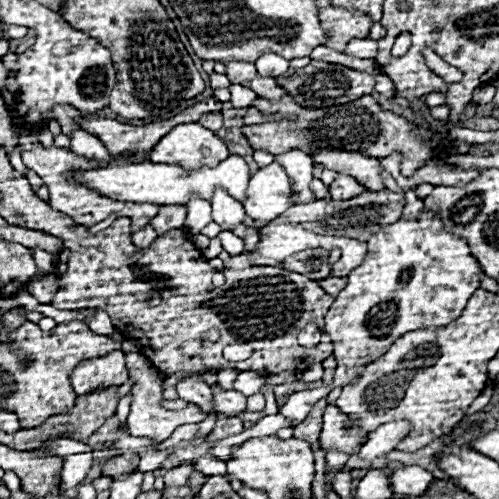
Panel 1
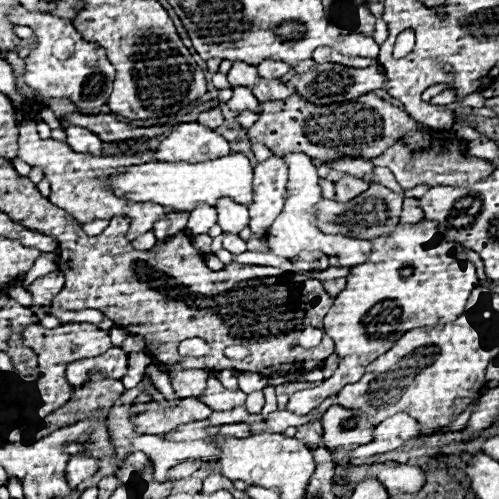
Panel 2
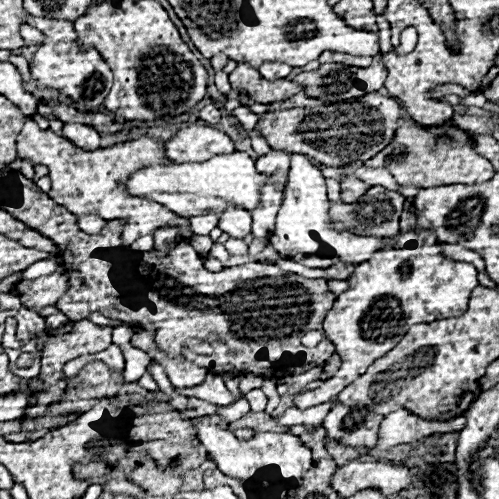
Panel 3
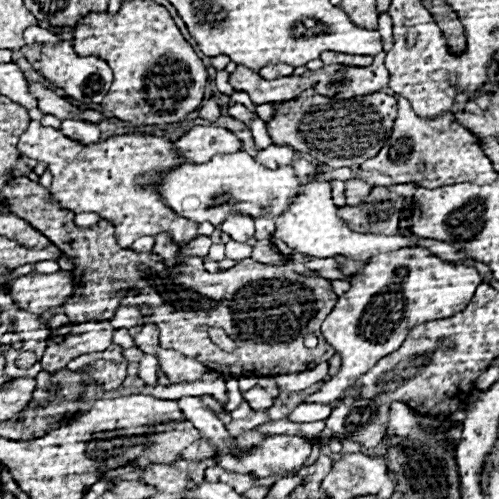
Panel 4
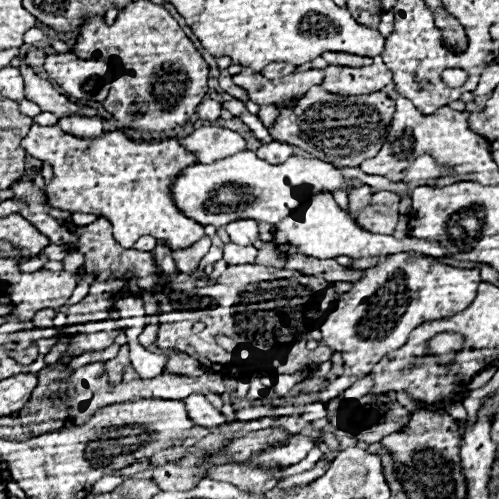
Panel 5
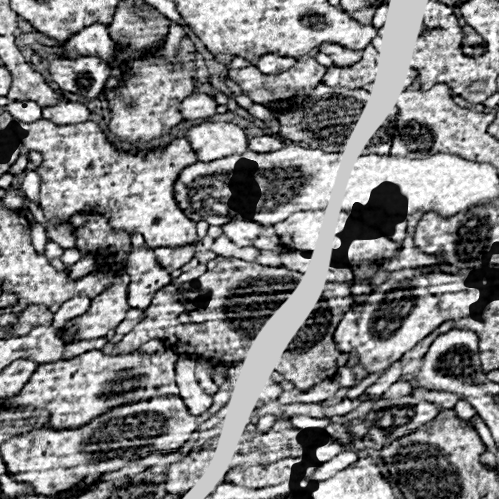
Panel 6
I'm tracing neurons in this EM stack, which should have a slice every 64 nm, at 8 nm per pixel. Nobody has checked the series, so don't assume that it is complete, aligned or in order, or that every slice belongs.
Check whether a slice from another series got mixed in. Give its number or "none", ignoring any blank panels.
none

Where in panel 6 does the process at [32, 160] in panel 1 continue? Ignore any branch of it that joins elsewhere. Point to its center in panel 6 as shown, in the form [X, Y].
[82, 172]

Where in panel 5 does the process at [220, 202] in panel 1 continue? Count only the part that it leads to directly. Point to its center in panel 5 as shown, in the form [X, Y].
[244, 232]

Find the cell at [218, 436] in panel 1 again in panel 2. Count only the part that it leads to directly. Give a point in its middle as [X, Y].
[238, 430]

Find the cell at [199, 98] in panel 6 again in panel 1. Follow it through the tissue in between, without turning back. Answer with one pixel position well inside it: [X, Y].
[212, 122]

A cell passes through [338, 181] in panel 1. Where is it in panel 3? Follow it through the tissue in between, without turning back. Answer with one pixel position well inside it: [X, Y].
[352, 188]

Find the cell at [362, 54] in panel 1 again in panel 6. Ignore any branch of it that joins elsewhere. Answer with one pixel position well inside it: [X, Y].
[250, 7]

